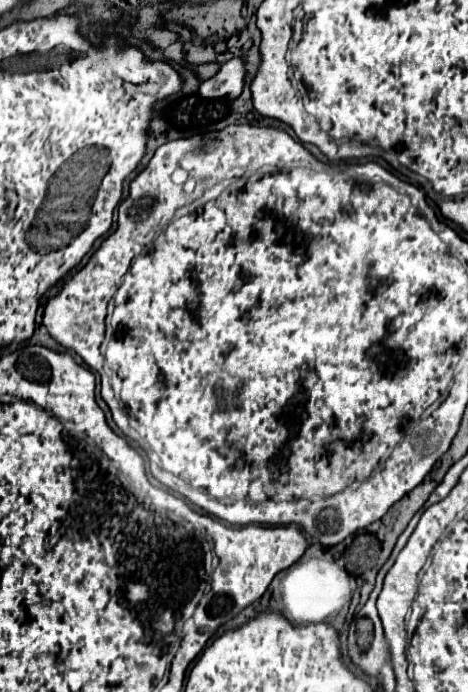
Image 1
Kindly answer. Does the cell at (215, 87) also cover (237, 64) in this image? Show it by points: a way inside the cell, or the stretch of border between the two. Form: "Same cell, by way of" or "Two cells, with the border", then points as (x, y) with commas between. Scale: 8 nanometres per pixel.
Same cell, by way of (218, 81)

